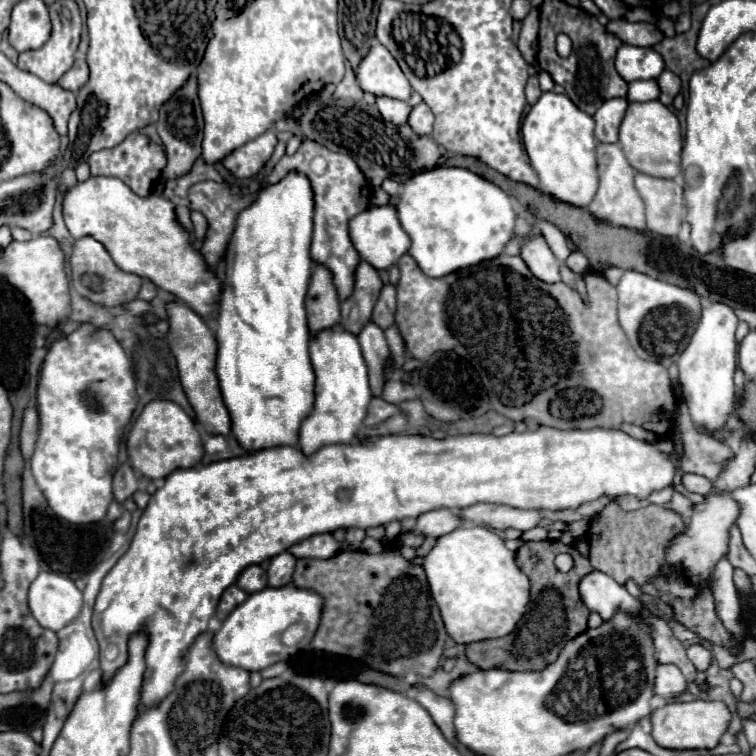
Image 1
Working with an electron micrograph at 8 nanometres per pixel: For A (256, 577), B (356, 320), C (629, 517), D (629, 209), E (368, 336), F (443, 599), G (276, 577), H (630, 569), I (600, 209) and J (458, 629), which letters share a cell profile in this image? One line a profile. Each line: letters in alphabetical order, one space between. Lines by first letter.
A
B
C H
D I
E
F J
G

